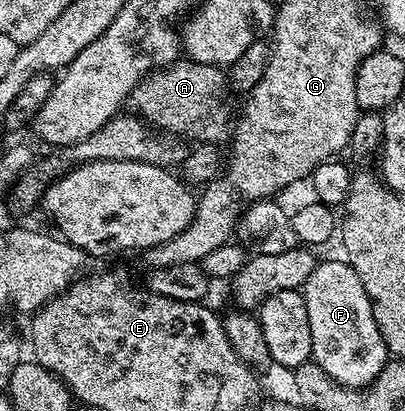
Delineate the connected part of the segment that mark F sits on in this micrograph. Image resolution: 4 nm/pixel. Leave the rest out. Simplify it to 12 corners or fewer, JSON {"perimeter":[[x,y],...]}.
{"perimeter":[[316,262],[301,288],[311,359],[366,389],[389,362],[350,263]]}

